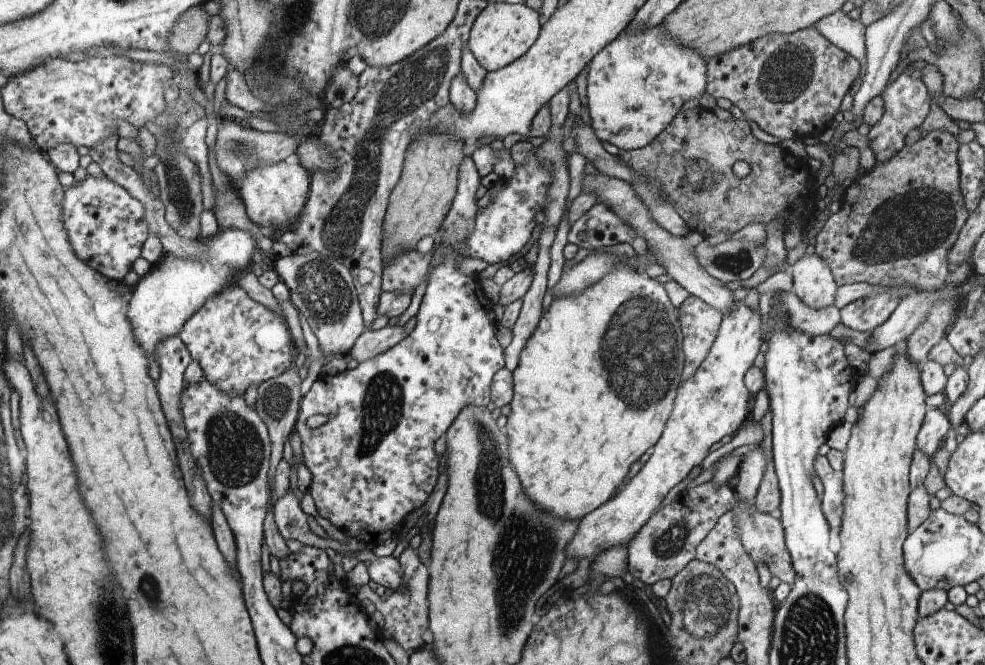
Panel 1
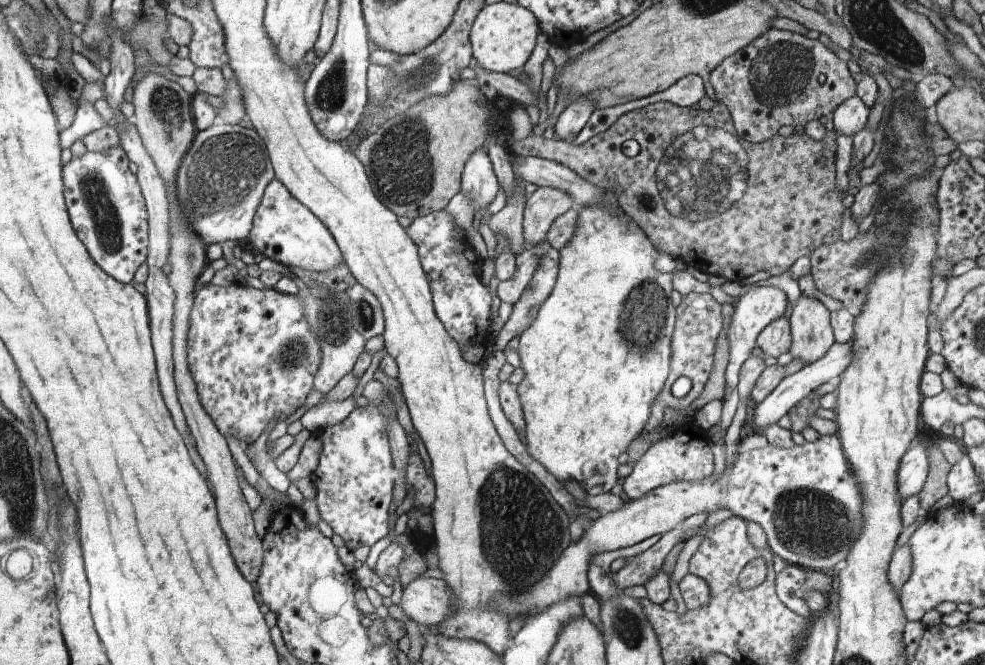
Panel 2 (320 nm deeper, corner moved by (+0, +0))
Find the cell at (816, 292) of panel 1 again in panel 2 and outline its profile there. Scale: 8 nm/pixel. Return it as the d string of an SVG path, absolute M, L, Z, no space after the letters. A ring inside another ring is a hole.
M800 296L798 303L794 306L789 320L791 328L791 347L789 348L794 360L803 362L803 366L816 362L822 358L827 350L835 343L833 328L830 322L830 311L828 308L812 297Z

